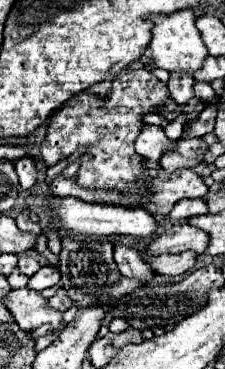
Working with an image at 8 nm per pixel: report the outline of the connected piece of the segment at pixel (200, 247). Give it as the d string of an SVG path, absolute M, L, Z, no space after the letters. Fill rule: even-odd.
M177 224L171 230L157 236L147 250L151 254L179 254L193 250L197 256L205 254L209 246L209 234L191 226L191 224Z

